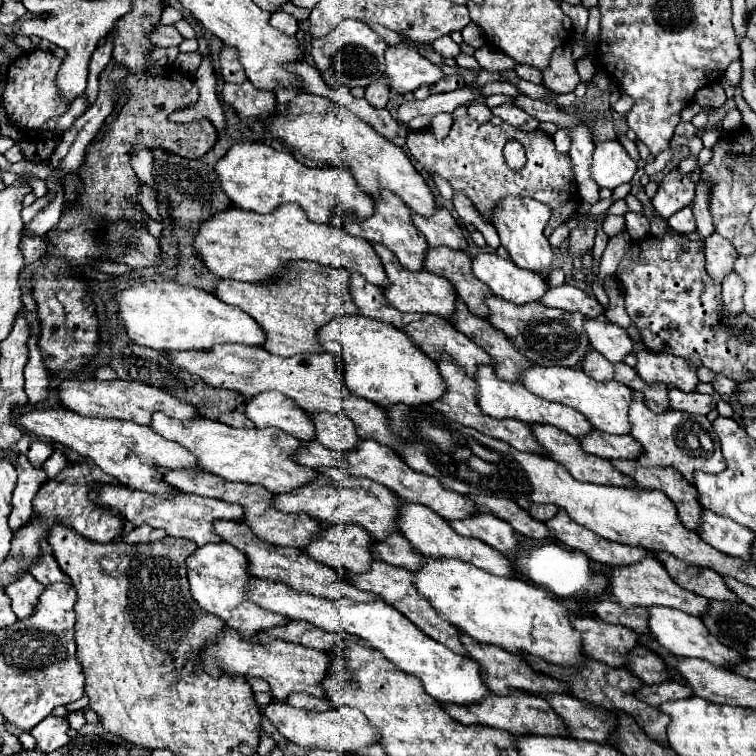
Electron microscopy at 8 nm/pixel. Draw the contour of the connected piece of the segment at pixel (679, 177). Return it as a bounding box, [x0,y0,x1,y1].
[652,170,696,218]

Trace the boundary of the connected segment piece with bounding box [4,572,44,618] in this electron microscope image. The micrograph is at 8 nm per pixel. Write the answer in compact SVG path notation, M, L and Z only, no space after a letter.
M24 572L14 584L8 584L6 594L12 600L12 610L18 618L30 616L34 612L34 606L38 604L38 596L44 592L44 584L38 584L30 572Z

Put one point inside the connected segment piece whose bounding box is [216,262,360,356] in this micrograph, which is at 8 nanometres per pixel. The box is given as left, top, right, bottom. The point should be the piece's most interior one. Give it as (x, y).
(292, 312)

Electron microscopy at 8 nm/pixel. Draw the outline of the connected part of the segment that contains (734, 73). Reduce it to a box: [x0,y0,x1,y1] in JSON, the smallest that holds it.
[723,60,742,85]

